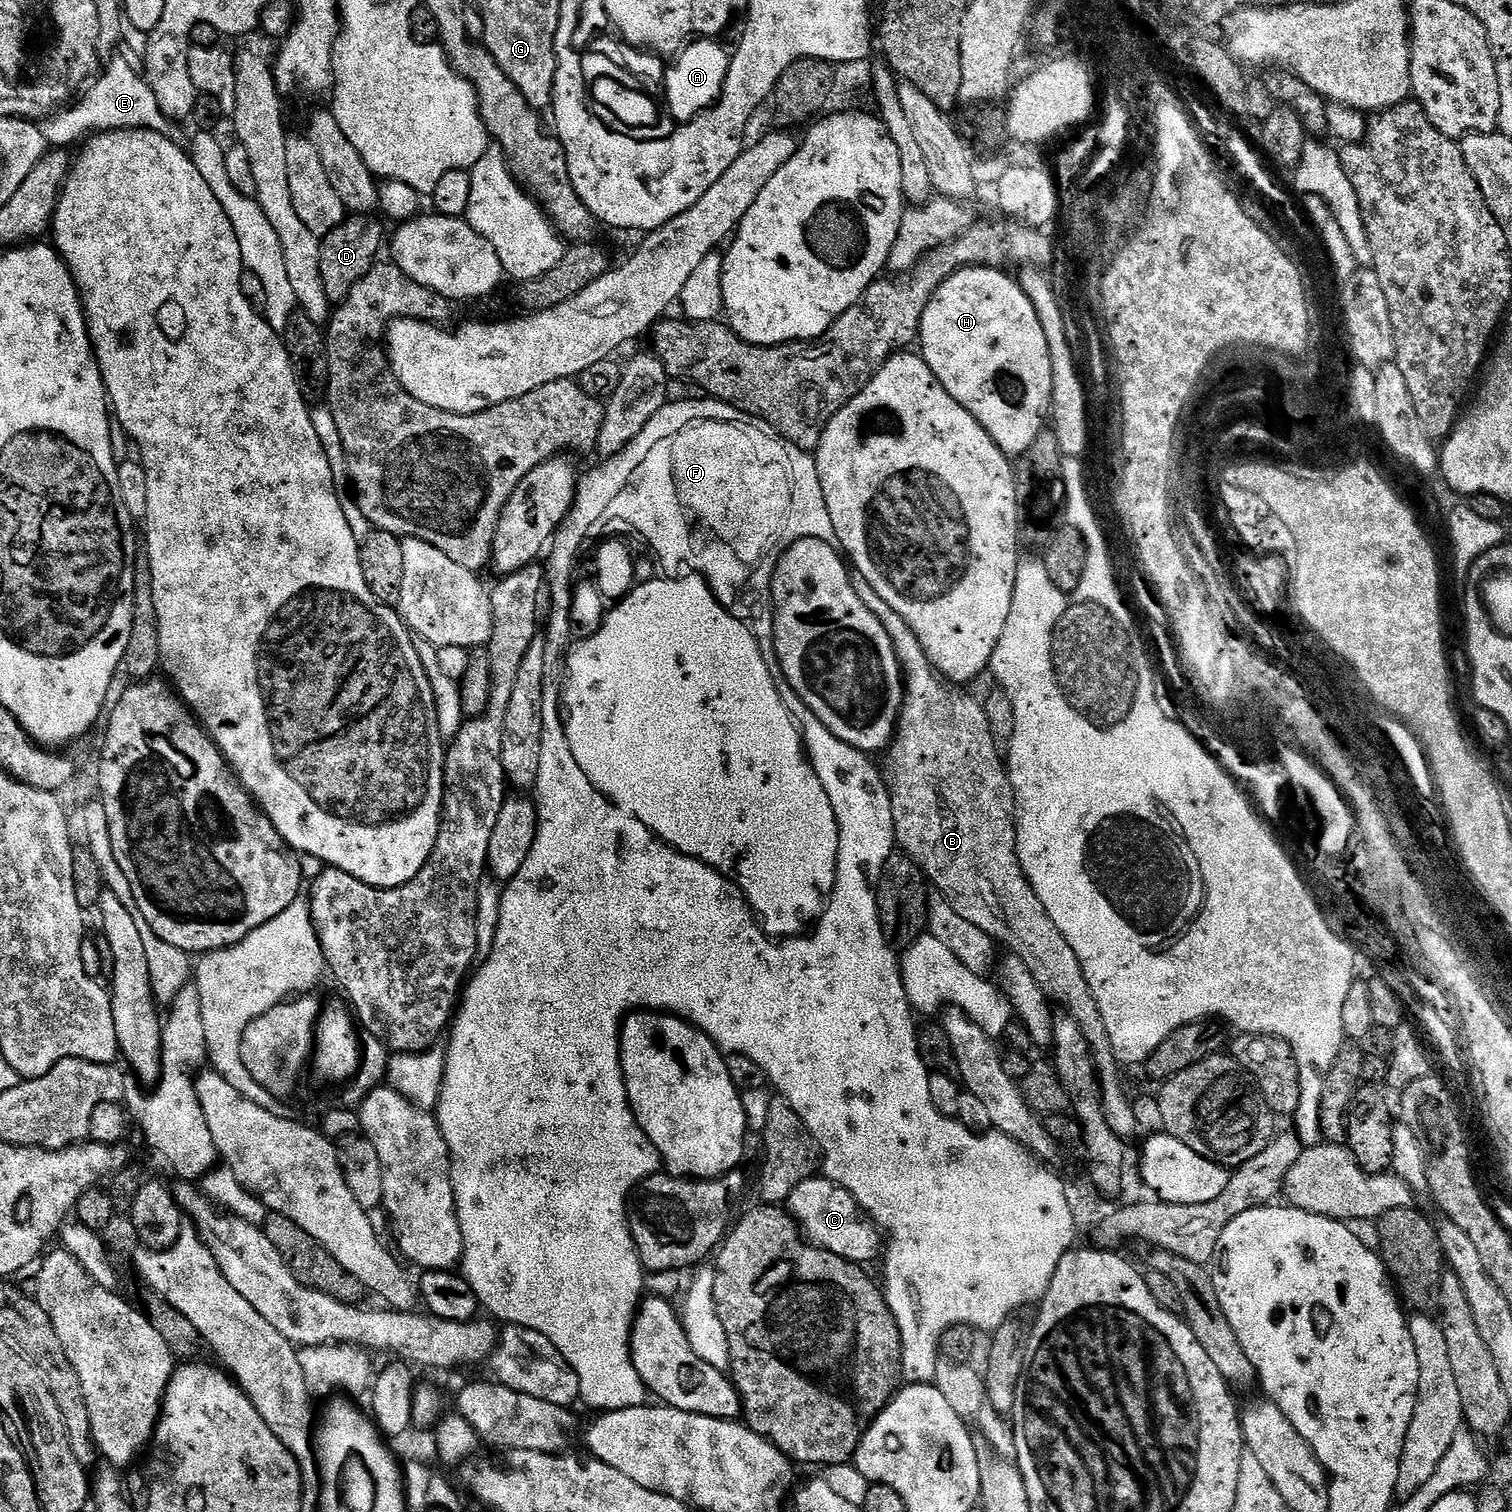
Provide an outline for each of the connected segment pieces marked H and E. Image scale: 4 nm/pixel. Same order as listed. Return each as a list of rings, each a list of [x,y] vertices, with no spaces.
[[[961,268],[959,272],[942,281],[924,308],[920,319],[918,352],[930,366],[934,378],[938,378],[938,382],[944,387],[946,394],[950,394],[950,398],[954,398],[954,402],[962,405],[984,427],[986,434],[990,434],[990,438],[1002,449],[1005,456],[1020,458],[1030,450],[1030,446],[1034,446],[1038,434],[1045,431],[1046,421],[1052,410],[1052,367],[1050,366],[1050,350],[1046,346],[1046,333],[1042,331],[1042,322],[1038,322],[1038,314],[1034,310],[1030,298],[1026,298],[1019,283],[1013,277],[1011,280],[1004,272],[1007,271],[1000,268]]]
[[[113,55],[103,65],[102,71],[91,81],[87,89],[89,92],[73,108],[65,107],[43,121],[45,145],[72,146],[68,144],[75,140],[83,141],[97,132],[113,132],[123,128],[145,128],[163,133],[169,131],[170,121],[162,114],[158,98],[154,98],[154,90],[150,90],[147,80],[137,69],[136,72],[132,69],[133,61],[124,56]]]

